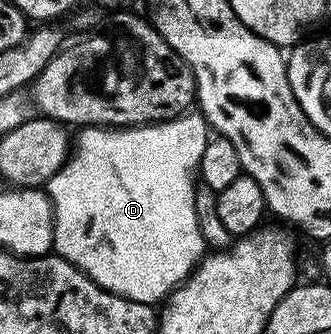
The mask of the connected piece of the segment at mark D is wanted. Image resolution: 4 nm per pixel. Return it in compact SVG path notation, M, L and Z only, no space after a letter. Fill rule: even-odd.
M187 111L182 116L155 121L153 125L132 125L129 127L86 127L76 137L76 148L49 182L44 186L45 192L53 205L54 242L53 252L72 263L81 273L86 273L96 284L112 291L121 297L139 301L145 305L165 302L177 285L182 284L193 273L198 262L207 252L208 246L200 235L200 227L196 223L196 207L194 206L194 190L196 188L196 167L200 163L200 155L204 155L204 147L208 140L208 126L205 117L198 111Z

